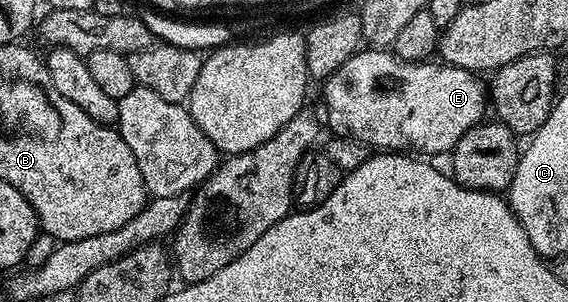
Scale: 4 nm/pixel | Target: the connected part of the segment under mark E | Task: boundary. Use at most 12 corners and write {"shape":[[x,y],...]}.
{"shape":[[364,48],[323,85],[331,133],[450,154],[484,120],[468,69]]}

